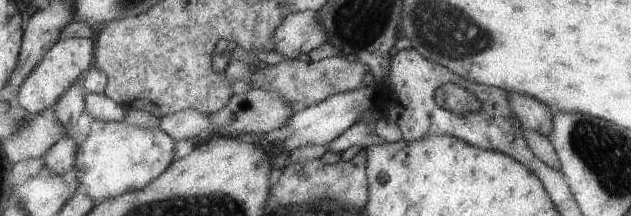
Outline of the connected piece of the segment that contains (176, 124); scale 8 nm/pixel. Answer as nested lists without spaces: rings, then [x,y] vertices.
[[[192,109],[166,115],[161,119],[159,127],[176,142],[182,139],[195,141],[198,135],[206,130],[215,134],[210,117]]]

